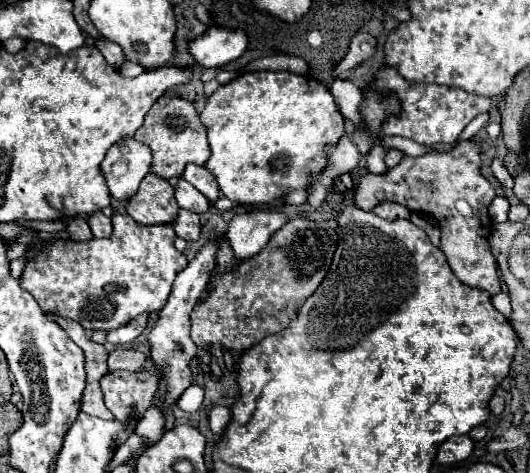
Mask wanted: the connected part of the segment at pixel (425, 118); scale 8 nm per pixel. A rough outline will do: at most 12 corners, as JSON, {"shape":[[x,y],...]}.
{"shape":[[395,69],[369,83],[393,91],[401,115],[383,135],[421,145],[455,143],[489,97],[409,83]]}

